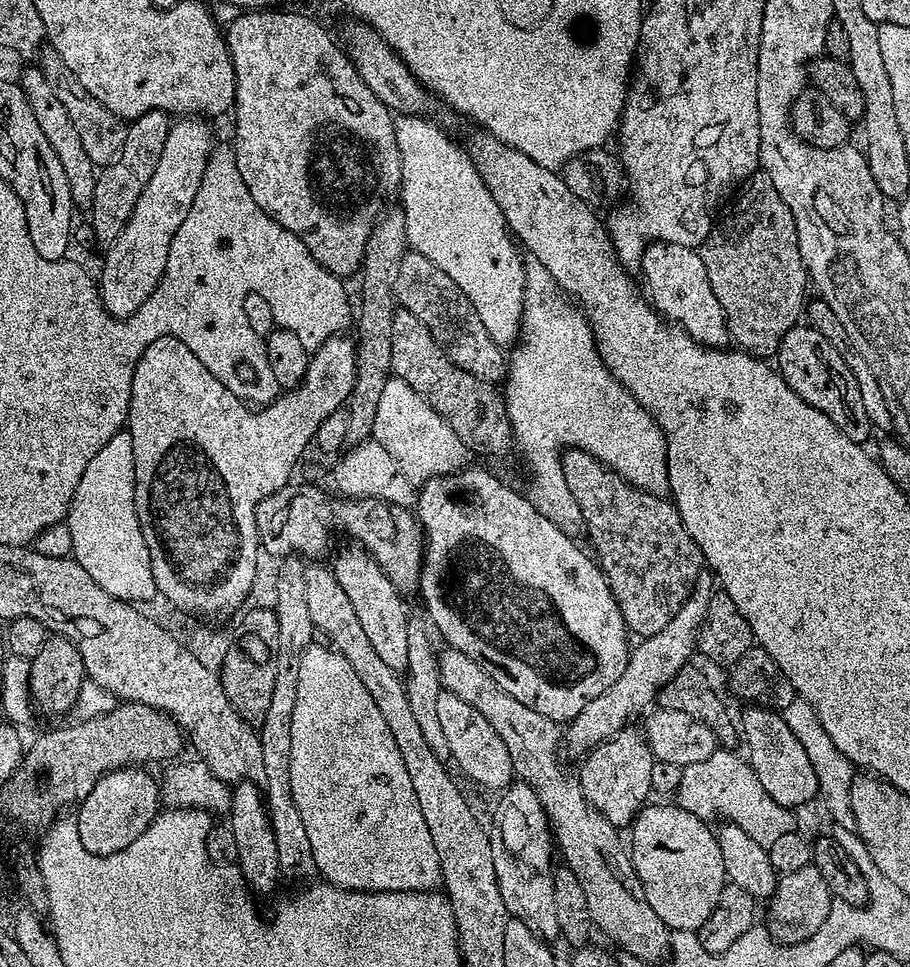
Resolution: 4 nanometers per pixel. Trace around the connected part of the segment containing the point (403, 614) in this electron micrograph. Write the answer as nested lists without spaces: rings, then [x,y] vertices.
[[[352,544],[350,548],[344,548],[340,552],[340,557],[330,564],[332,572],[338,578],[338,586],[346,590],[346,598],[350,598],[351,605],[354,606],[354,614],[358,618],[362,630],[366,634],[367,640],[372,643],[373,649],[390,666],[390,670],[403,673],[407,668],[406,662],[406,634],[410,617],[404,609],[405,597],[397,591],[386,574],[378,566],[374,557],[369,556],[365,548]]]

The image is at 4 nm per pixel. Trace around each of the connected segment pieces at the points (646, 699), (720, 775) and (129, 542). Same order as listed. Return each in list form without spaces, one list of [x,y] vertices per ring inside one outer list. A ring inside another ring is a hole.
[[[701,570],[698,578],[694,582],[692,592],[682,604],[682,610],[670,618],[670,623],[658,634],[643,637],[640,644],[631,649],[628,653],[626,670],[622,670],[622,678],[610,686],[594,702],[586,702],[586,710],[582,714],[569,720],[566,725],[566,744],[579,754],[587,753],[589,748],[606,742],[614,733],[620,732],[629,727],[632,719],[645,710],[651,709],[657,703],[660,691],[689,663],[692,654],[697,651],[697,640],[699,638],[699,628],[702,626],[703,618],[706,617],[708,607],[714,593],[714,577],[711,571]]]
[[[718,750],[706,758],[706,762],[694,762],[680,773],[679,807],[699,816],[701,821],[711,821],[711,816],[724,816],[727,823],[741,828],[764,848],[768,849],[782,834],[797,831],[797,813],[786,806],[778,806],[770,794],[766,794],[758,774],[749,766],[743,755],[736,750]]]
[[[127,430],[114,434],[82,470],[82,482],[78,482],[68,508],[67,524],[69,534],[76,536],[74,558],[106,594],[129,602],[157,595],[150,550],[146,550],[134,506],[134,442]]]

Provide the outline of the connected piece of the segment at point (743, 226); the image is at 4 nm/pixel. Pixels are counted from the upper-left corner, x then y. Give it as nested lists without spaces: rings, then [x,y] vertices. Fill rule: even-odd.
[[[757,170],[743,187],[739,189],[738,195],[740,197],[737,198],[736,205],[724,217],[721,215],[713,223],[710,234],[705,238],[704,243],[700,245],[698,251],[702,258],[702,266],[706,266],[706,278],[710,278],[710,290],[714,290],[714,298],[718,298],[718,306],[722,306],[722,310],[724,311],[728,335],[734,341],[734,344],[736,340],[735,347],[748,352],[752,356],[772,358],[775,357],[776,351],[780,349],[782,338],[786,338],[786,334],[792,328],[796,327],[798,321],[801,319],[802,313],[805,311],[806,295],[804,296],[804,291],[810,288],[810,277],[806,266],[802,262],[802,254],[798,250],[798,234],[794,226],[794,214],[790,214],[790,206],[786,206],[786,202],[782,202],[782,194],[778,190],[778,186],[774,186],[770,174],[766,174],[762,170]]]

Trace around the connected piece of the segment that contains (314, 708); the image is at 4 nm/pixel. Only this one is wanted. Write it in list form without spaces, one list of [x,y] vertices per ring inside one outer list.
[[[320,642],[312,643],[305,650],[298,666],[298,696],[294,698],[294,714],[290,718],[290,794],[294,798],[294,806],[298,806],[302,814],[302,826],[306,826],[306,834],[310,837],[310,850],[314,850],[317,873],[327,883],[351,892],[411,893],[427,892],[441,883],[438,850],[434,850],[426,818],[422,818],[418,798],[414,798],[414,785],[410,783],[410,774],[402,762],[402,754],[398,754],[398,742],[394,742],[394,734],[390,734],[386,726],[386,718],[382,718],[378,706],[374,706],[374,698],[370,698],[366,686],[362,686],[362,678],[354,674],[350,662],[346,662],[346,658],[342,658],[342,654],[335,648]]]

